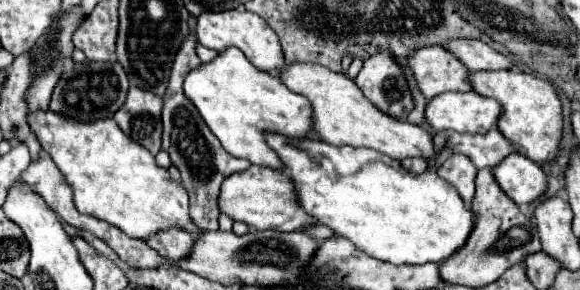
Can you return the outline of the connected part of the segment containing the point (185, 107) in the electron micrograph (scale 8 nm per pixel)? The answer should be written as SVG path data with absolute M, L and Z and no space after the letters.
M190 17L188 25L190 25L190 33L184 39L184 43L180 45L180 51L174 57L172 73L170 73L170 81L168 81L168 89L164 93L164 109L162 109L164 135L162 135L162 149L170 153L172 165L178 167L178 171L182 175L182 185L190 193L190 217L196 221L196 225L200 225L202 231L216 231L218 229L218 215L220 215L218 195L220 195L222 181L226 177L230 177L232 173L248 169L252 163L244 161L244 159L236 159L230 153L224 153L220 141L216 141L216 137L212 135L212 131L208 129L208 125L200 117L198 109L184 95L184 89L182 89L184 77L190 71L194 71L194 69L200 67L200 59L196 55L196 43L198 43L196 41L196 19Z

